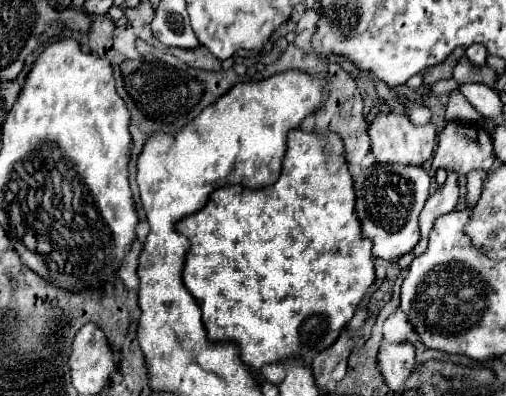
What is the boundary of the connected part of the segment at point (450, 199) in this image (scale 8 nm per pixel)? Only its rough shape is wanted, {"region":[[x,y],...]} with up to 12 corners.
{"region":[[447,169],[447,181],[429,197],[421,215],[421,241],[413,255],[399,259],[407,269],[425,253],[433,221],[457,207],[459,173]]}

